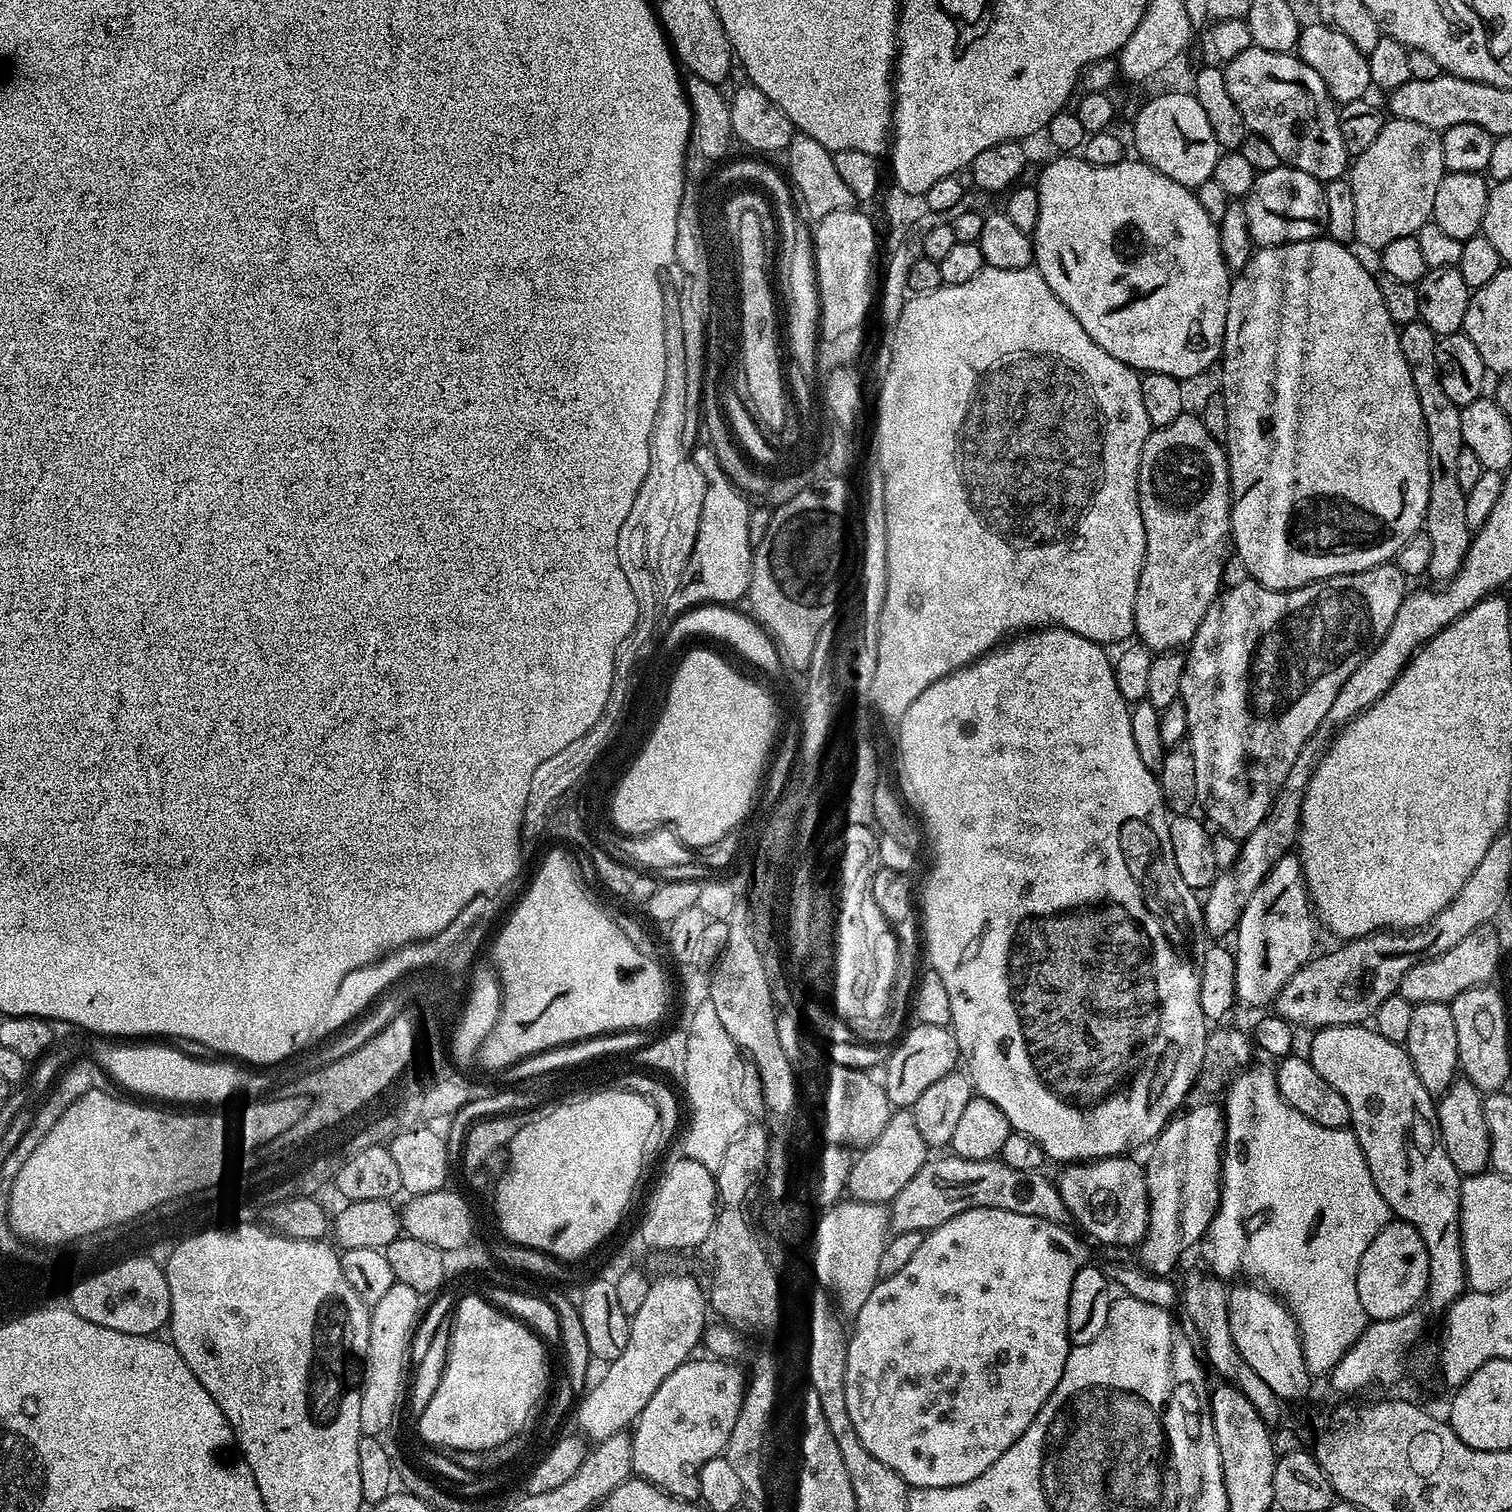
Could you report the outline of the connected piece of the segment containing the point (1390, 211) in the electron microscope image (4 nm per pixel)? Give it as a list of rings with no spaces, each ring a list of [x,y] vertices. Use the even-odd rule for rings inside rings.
[[[1392,118],[1384,123],[1378,138],[1351,161],[1357,245],[1379,250],[1394,238],[1415,236],[1421,226],[1431,221],[1434,190],[1438,190],[1438,182],[1446,174],[1440,138],[1441,133],[1433,128]]]

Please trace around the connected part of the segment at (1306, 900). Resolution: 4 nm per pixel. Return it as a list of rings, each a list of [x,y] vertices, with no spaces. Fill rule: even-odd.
[[[1296,854],[1283,856],[1270,874],[1266,874],[1262,886],[1254,890],[1254,898],[1246,902],[1246,910],[1242,910],[1242,918],[1234,929],[1237,1001],[1248,1008],[1271,1005],[1286,982],[1290,982],[1293,974],[1317,951],[1316,928],[1318,917],[1308,895],[1308,881],[1300,869],[1300,857]]]

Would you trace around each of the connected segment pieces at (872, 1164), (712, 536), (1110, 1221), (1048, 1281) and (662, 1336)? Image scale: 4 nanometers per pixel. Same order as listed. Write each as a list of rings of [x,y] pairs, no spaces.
[[[911,1110],[893,1111],[890,1122],[886,1122],[886,1130],[874,1138],[872,1144],[867,1144],[863,1150],[853,1159],[852,1169],[850,1170],[847,1195],[858,1202],[874,1202],[875,1204],[891,1205],[892,1199],[922,1170],[922,1166],[930,1159],[930,1147],[922,1140],[922,1133],[918,1131],[918,1126],[914,1126],[914,1114]]]
[[[697,446],[690,453],[693,462],[702,470],[706,494],[702,494],[702,518],[698,518],[698,538],[684,567],[680,587],[670,594],[665,617],[675,618],[700,605],[735,605],[748,595],[752,577],[754,547],[748,538],[749,502],[729,476],[723,473],[714,452],[707,446]]]
[[[1131,1155],[1111,1156],[1101,1160],[1090,1160],[1078,1164],[1067,1165],[1058,1179],[1058,1187],[1062,1194],[1062,1202],[1066,1202],[1068,1215],[1077,1220],[1090,1235],[1104,1244],[1121,1244],[1128,1248],[1139,1245],[1148,1229],[1148,1191],[1144,1177],[1144,1164],[1132,1160]]]
[[[971,1208],[927,1233],[910,1262],[906,1262],[898,1274],[890,1274],[878,1281],[862,1310],[858,1310],[854,1317],[856,1329],[851,1329],[848,1337],[846,1410],[850,1410],[850,1422],[854,1422],[854,1430],[870,1454],[894,1470],[909,1487],[953,1488],[980,1477],[1021,1437],[1050,1398],[1054,1386],[1058,1386],[1070,1347],[1066,1326],[1070,1282],[1074,1282],[1074,1274],[1089,1263],[1083,1242],[1070,1229],[1030,1214],[1014,1214],[1014,1210]]]
[[[662,1276],[652,1280],[638,1314],[630,1317],[626,1350],[605,1367],[604,1377],[585,1394],[576,1412],[579,1431],[589,1441],[602,1441],[635,1425],[646,1410],[646,1402],[654,1398],[654,1390],[687,1362],[701,1343],[706,1327],[704,1308],[706,1312],[706,1292],[694,1277]]]

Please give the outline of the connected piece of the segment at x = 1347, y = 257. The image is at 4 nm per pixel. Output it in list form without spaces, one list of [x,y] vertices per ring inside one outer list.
[[[1327,238],[1260,248],[1253,251],[1244,269],[1233,279],[1230,290],[1224,350],[1218,364],[1220,376],[1224,379],[1222,395],[1228,411],[1226,455],[1228,481],[1232,484],[1230,540],[1234,552],[1246,562],[1249,577],[1263,588],[1279,592],[1395,561],[1398,550],[1402,550],[1402,546],[1406,546],[1406,542],[1410,542],[1410,538],[1424,527],[1430,494],[1430,462],[1426,422],[1422,418],[1422,406],[1418,403],[1418,390],[1414,390],[1410,366],[1406,366],[1406,358],[1402,358],[1398,325],[1390,318],[1386,302],[1382,302],[1382,290],[1378,290],[1376,276],[1368,273],[1367,266],[1352,250],[1349,245]]]

